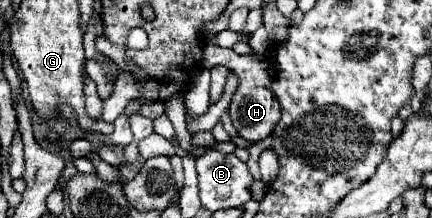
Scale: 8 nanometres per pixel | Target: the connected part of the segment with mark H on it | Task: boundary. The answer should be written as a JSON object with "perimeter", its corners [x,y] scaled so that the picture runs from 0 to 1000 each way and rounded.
{"perimeter":[[[475,197],[470,280],[475,280],[470,289],[475,307],[521,298],[553,344],[553,399],[535,454],[535,482],[530,482],[530,528],[539,546],[539,573],[549,583],[558,628],[567,628],[586,656],[613,638],[650,546],[650,482],[641,472],[641,445],[627,417],[632,317],[627,317],[623,280],[613,271],[613,252],[590,252],[590,243],[586,252],[553,252],[539,225],[516,225],[498,197]]]}

